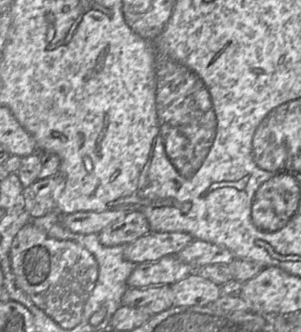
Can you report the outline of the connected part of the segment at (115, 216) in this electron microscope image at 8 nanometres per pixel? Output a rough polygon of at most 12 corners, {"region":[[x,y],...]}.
{"region":[[123,209],[78,211],[60,216],[73,233],[99,233],[123,219]]}

